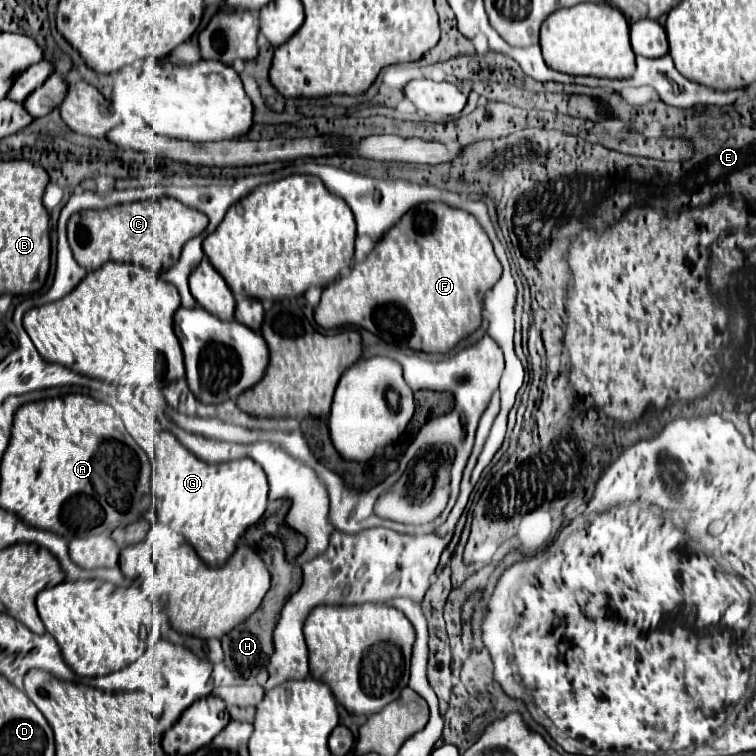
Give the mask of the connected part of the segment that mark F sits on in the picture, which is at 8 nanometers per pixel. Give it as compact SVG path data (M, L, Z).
M428 202L412 208L392 230L388 230L368 258L354 264L346 278L324 288L322 300L314 310L314 320L322 328L354 324L388 340L388 344L408 346L426 354L444 354L480 328L482 298L500 276L502 264L478 220L464 210L440 202Z

